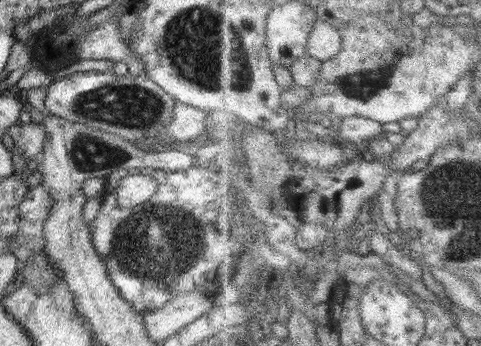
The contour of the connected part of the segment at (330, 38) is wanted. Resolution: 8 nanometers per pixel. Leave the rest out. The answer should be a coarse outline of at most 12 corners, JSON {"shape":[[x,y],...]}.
{"shape":[[321,18],[309,54],[326,62],[343,50],[340,28]]}

